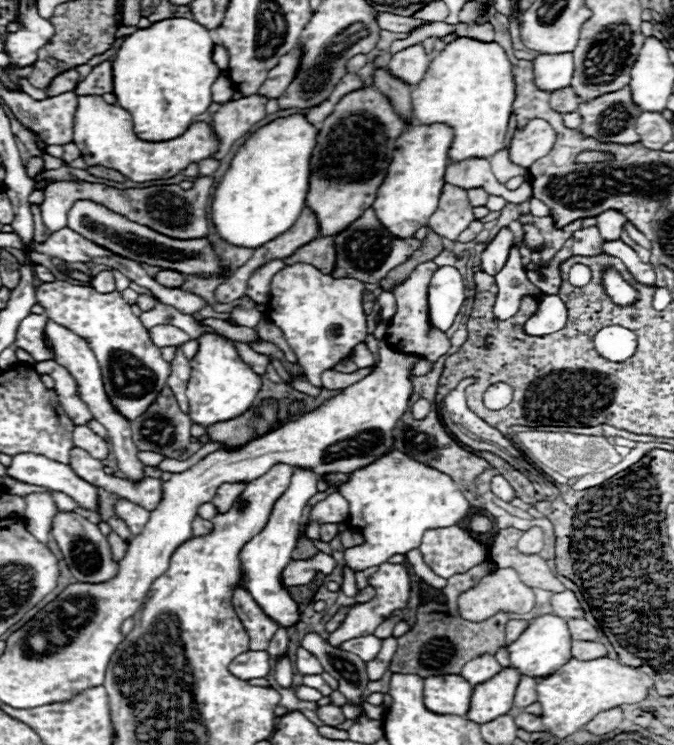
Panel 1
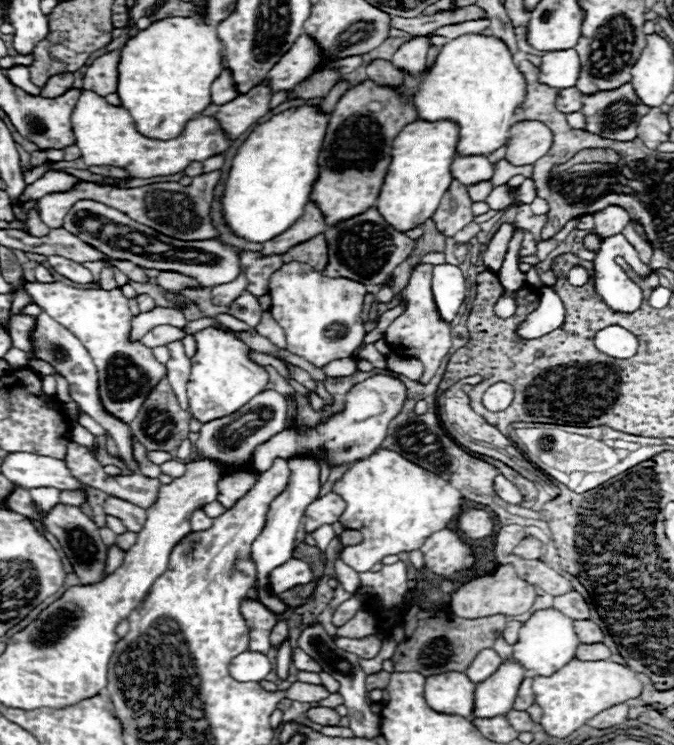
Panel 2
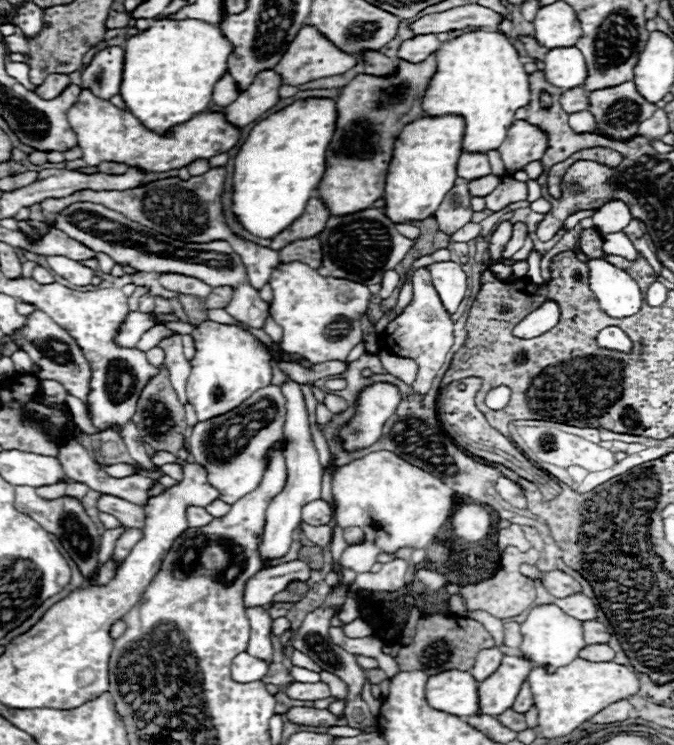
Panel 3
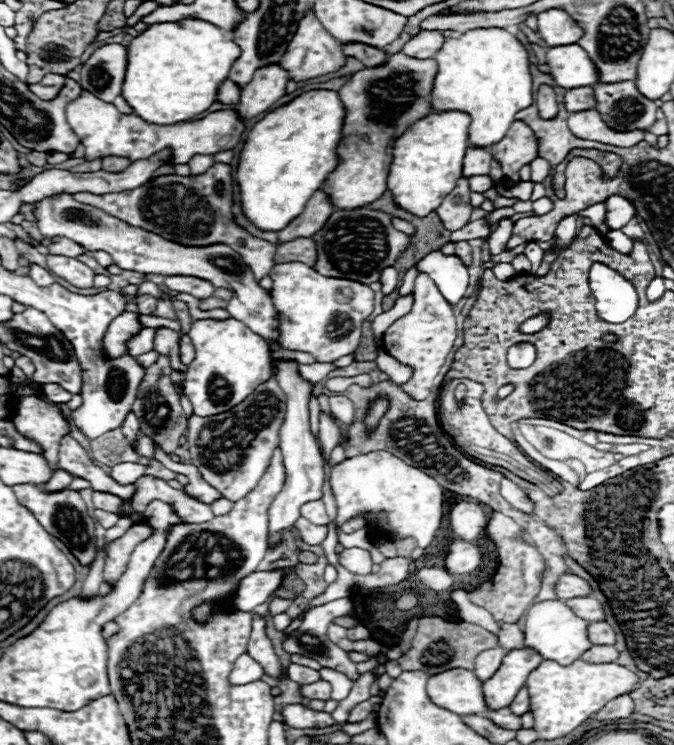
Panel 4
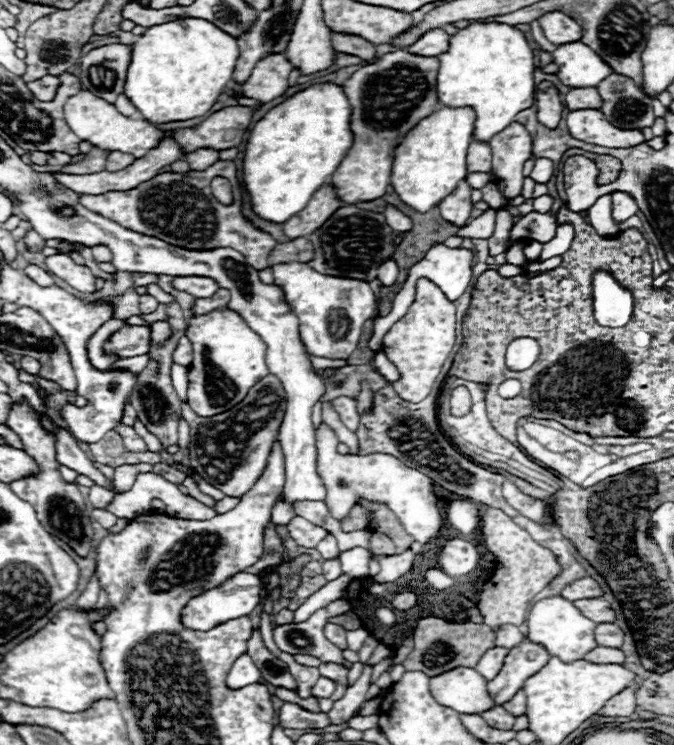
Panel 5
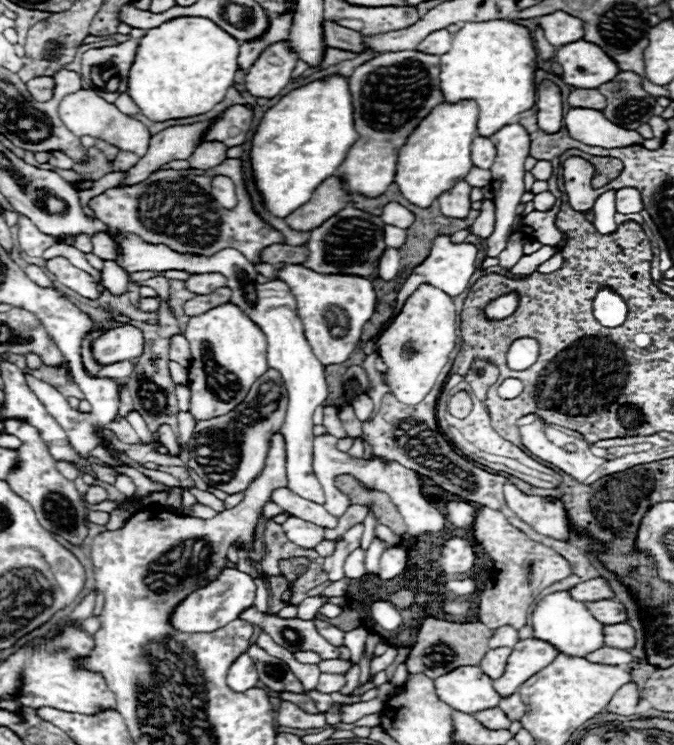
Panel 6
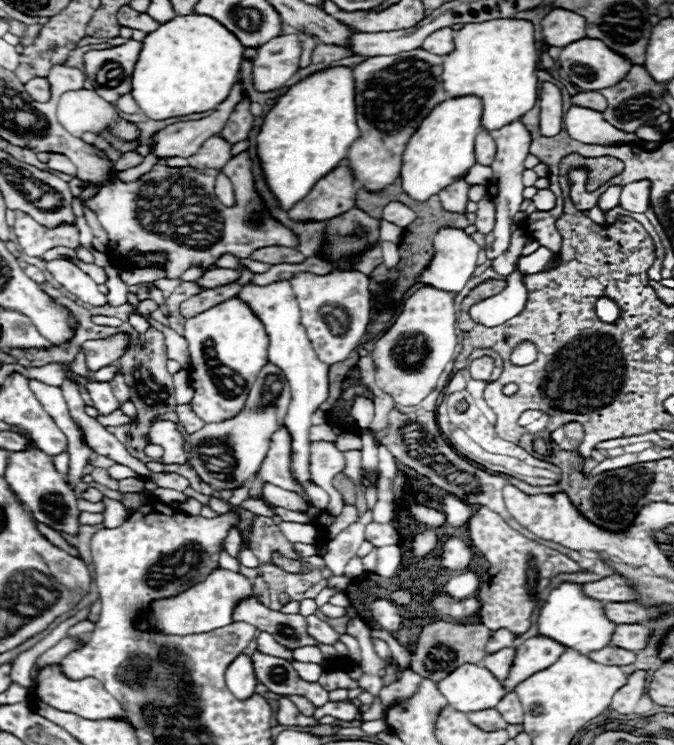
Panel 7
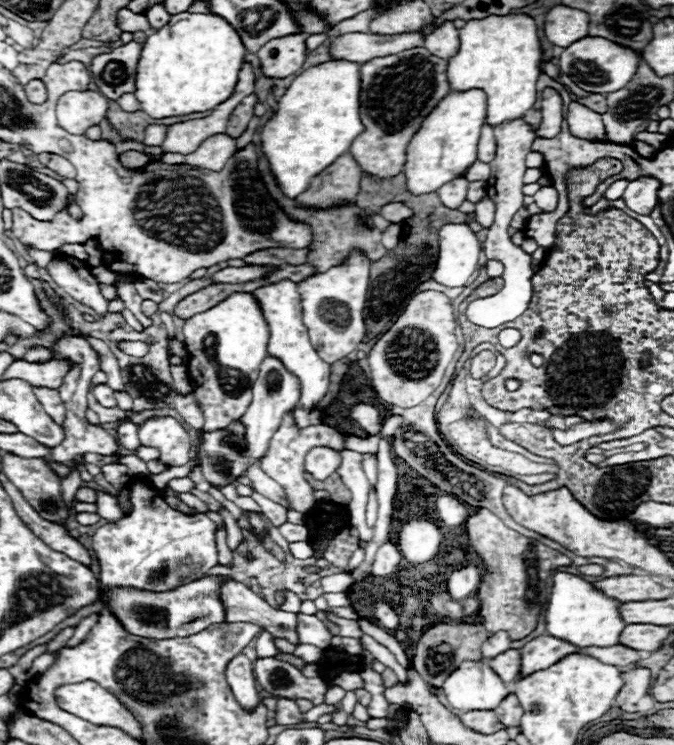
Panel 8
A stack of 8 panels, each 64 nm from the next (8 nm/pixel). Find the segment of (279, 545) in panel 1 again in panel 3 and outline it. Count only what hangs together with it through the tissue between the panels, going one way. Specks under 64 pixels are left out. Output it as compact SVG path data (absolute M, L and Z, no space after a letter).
M286 378L282 384L282 392L286 398L286 422L284 422L284 458L286 458L286 486L284 490L272 500L272 504L266 510L266 530L260 544L260 554L264 560L280 558L288 552L288 546L292 544L290 534L298 528L302 518L302 506L320 498L320 484L322 484L322 464L318 460L318 452L314 448L312 436L310 436L310 424L308 424L308 410L304 404L304 394L300 390L300 384Z

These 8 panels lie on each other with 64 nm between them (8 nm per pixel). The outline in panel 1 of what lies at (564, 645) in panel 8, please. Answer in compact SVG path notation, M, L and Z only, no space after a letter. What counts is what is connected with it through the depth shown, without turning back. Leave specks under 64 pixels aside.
M502 668L488 684L474 686L468 718L476 724L490 722L512 710L512 700L520 682L520 672L516 668Z

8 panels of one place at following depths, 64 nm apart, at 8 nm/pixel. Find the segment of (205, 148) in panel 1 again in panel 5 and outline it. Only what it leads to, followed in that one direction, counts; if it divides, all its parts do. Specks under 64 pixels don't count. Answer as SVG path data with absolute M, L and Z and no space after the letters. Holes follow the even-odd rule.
M82 90L80 94L70 96L64 102L64 120L80 140L88 140L94 146L110 150L110 152L132 154L136 158L142 158L142 156L146 156L148 150L156 148L156 144L160 142L160 138L164 134L162 130L156 130L152 124L148 124L142 118L122 116L114 104L108 104L106 100L94 96L88 90ZM228 106L220 112L214 112L208 120L194 128L178 130L176 140L184 148L184 154L190 154L198 148L236 148L238 144L242 144L250 122L252 108Z

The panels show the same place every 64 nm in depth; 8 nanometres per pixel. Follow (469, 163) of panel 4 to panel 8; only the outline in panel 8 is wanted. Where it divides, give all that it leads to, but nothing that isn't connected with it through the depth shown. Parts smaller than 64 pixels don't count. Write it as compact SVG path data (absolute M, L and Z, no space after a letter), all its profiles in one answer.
M484 124L482 136L480 136L480 148L478 148L478 160L480 162L492 162L496 154L496 138L494 138L494 128L490 124Z

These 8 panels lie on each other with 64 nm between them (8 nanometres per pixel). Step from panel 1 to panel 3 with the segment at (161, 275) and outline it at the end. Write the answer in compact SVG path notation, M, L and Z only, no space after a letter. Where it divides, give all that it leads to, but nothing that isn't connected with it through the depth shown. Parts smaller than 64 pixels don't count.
M182 274L160 276L160 284L168 290L174 290L180 294L192 294L192 296L200 296L200 298L206 298L212 292L212 286L208 286L206 282L192 278L192 276L182 276Z

